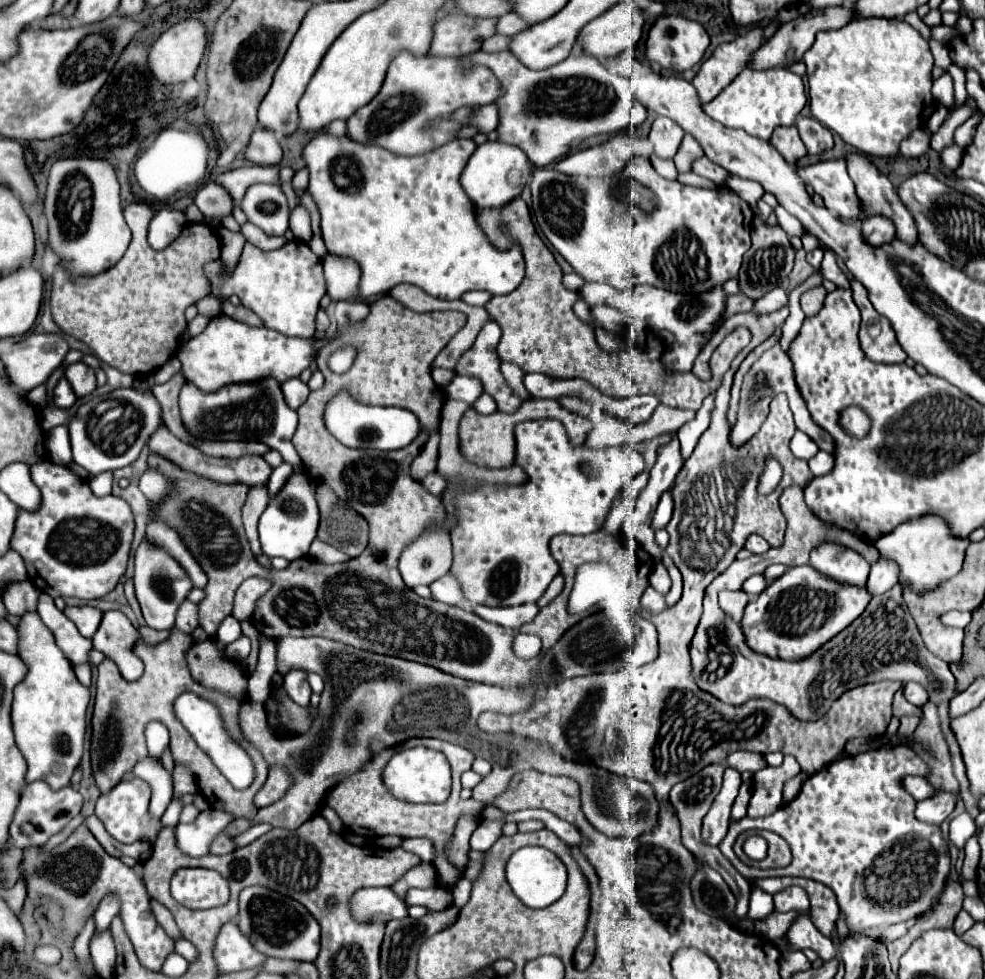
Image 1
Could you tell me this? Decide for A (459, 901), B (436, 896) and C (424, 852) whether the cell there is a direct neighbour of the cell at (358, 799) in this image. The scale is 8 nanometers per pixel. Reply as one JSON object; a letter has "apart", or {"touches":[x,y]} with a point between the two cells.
{"A":{"touches":[456,884]},"B":{"touches":[444,888]},"C":{"touches":[424,838]}}

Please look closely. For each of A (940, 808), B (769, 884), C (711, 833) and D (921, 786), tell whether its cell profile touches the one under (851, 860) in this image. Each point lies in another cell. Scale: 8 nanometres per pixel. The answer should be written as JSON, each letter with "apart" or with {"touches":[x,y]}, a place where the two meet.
{"A":{"touches":[921,820]},"B":{"touches":[766,877]},"C":{"touches":[725,833]},"D":{"touches":[904,788]}}

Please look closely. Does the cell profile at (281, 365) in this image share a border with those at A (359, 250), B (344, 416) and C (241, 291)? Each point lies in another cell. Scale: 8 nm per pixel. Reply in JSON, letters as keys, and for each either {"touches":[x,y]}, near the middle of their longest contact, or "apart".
{"A":"apart","B":"apart","C":{"touches":[286,334]}}

